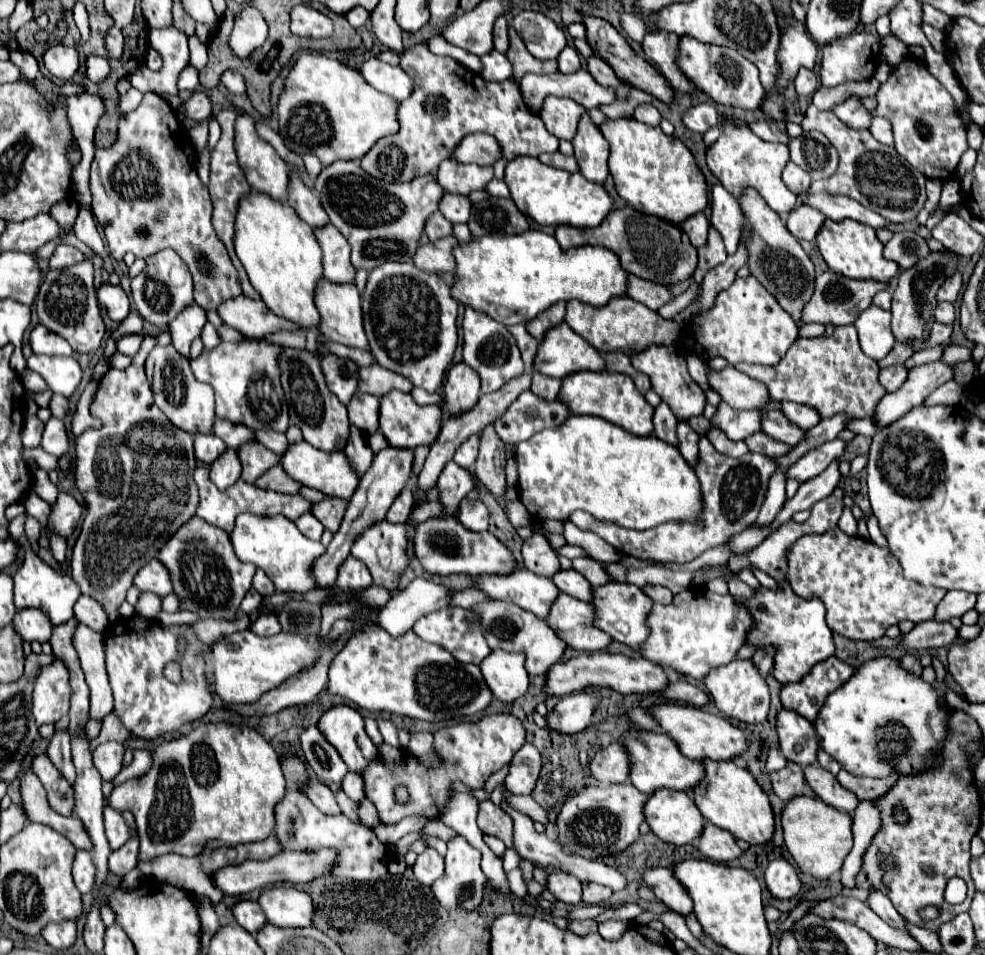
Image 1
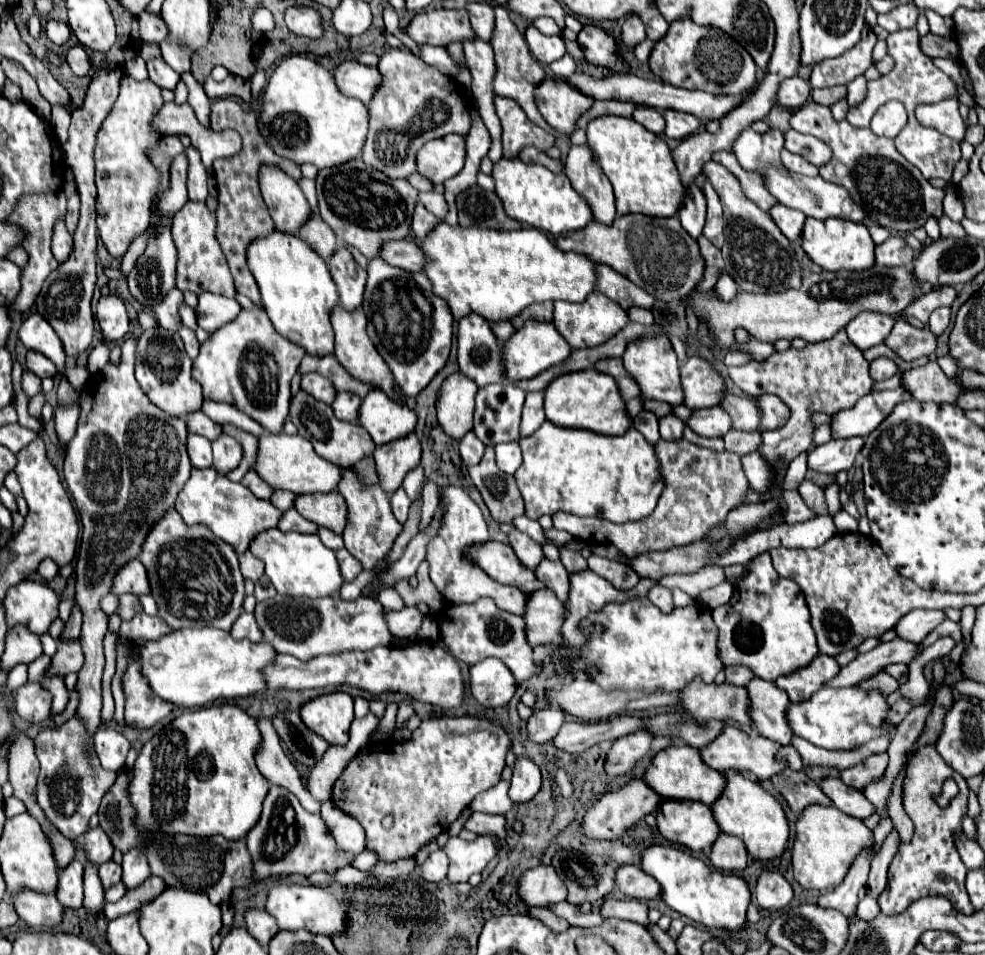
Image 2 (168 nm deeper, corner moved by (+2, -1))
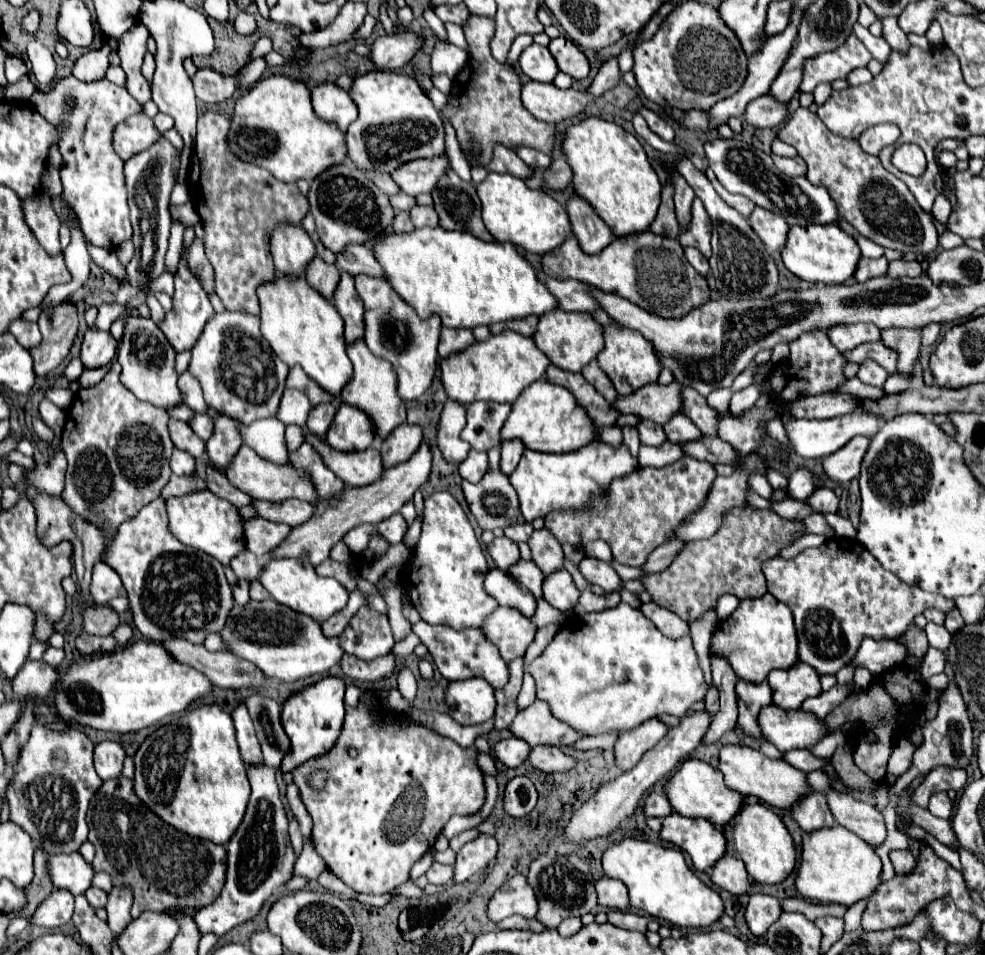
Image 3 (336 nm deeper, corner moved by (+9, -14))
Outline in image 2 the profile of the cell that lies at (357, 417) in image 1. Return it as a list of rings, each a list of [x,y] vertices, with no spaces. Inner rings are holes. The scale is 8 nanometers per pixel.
[[[339,393],[333,401],[333,411],[339,419],[357,423],[359,421],[359,407],[361,407],[361,397],[351,395],[351,393]]]

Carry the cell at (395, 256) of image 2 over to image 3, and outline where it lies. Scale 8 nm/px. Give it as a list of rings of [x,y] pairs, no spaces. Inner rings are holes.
[[[348,244],[348,248],[344,248],[344,252],[336,254],[334,264],[338,270],[348,272],[350,276],[366,274],[366,276],[384,278],[384,272],[382,272],[378,260],[374,258],[372,250],[364,244]]]

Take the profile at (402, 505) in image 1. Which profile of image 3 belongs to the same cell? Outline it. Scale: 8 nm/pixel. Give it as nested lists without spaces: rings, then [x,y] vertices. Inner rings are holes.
[[[394,514],[388,520],[382,520],[376,528],[390,544],[400,544],[404,534],[406,534],[406,530],[408,530],[408,524],[400,514]]]

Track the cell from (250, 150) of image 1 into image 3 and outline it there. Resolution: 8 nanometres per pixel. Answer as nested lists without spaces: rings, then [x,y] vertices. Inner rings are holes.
[[[280,224],[270,240],[274,264],[280,276],[300,278],[304,276],[306,266],[316,256],[314,242],[302,226]]]

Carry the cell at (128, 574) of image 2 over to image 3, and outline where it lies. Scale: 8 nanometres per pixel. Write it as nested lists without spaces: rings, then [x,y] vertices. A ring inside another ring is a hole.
[[[96,562],[92,568],[90,596],[94,598],[96,604],[106,604],[110,598],[116,598],[116,596],[126,596],[126,590],[118,572],[104,562]]]

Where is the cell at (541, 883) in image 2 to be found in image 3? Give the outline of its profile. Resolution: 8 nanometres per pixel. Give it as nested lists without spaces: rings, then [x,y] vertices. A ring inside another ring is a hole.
[[[516,874],[502,888],[494,892],[488,902],[488,918],[492,922],[500,922],[512,914],[520,914],[524,918],[534,918],[538,912],[536,894],[530,888],[526,876]]]

